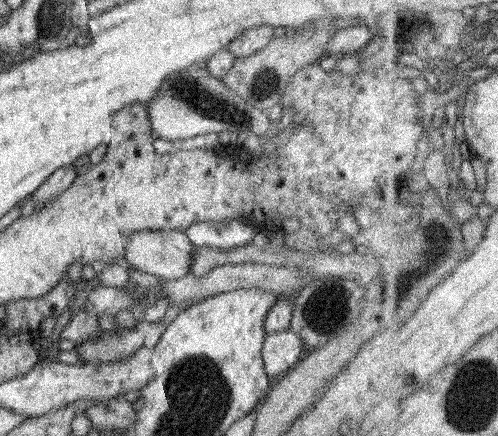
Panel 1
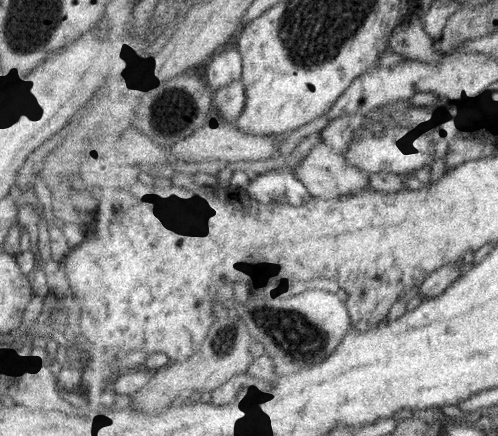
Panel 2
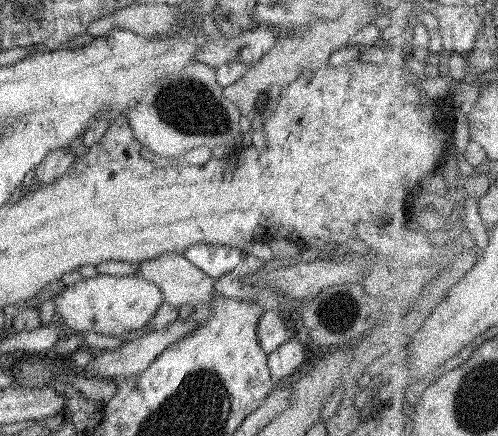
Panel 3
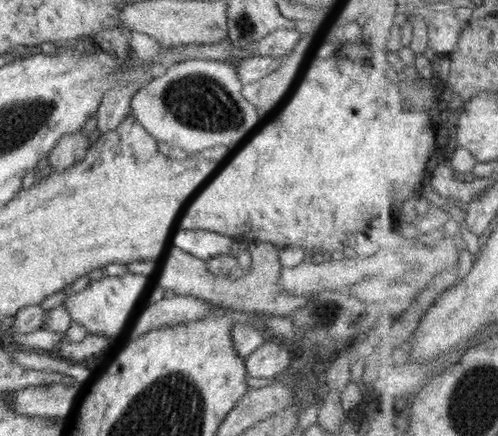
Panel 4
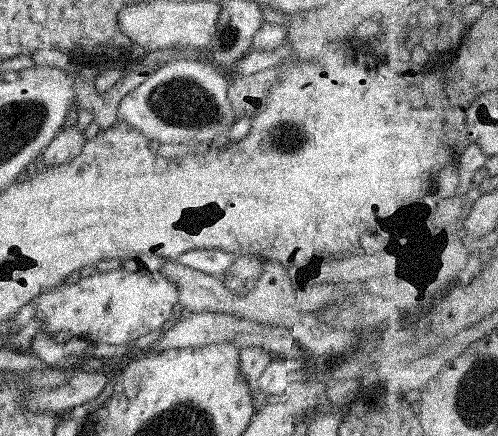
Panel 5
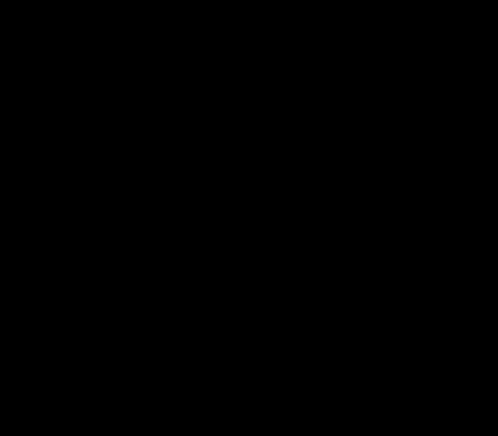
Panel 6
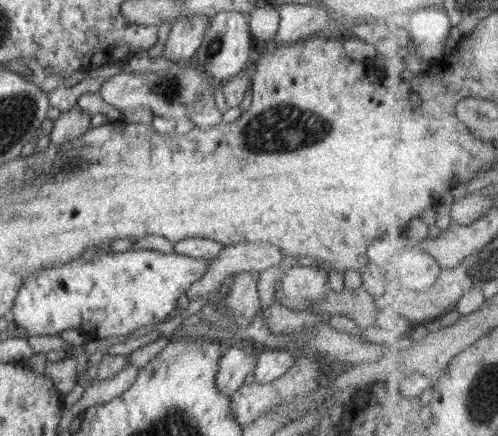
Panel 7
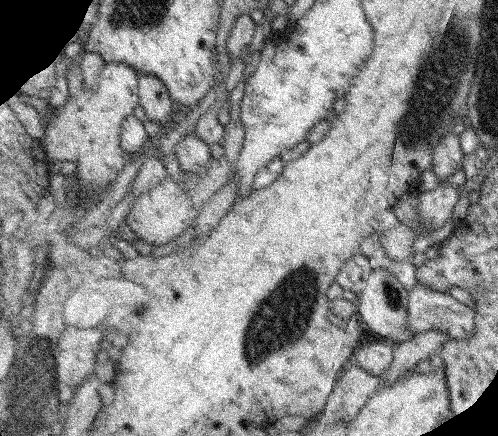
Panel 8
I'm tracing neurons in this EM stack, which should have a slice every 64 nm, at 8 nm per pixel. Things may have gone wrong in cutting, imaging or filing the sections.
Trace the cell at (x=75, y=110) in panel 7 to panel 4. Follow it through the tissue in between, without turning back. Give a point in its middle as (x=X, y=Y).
(x=69, y=151)

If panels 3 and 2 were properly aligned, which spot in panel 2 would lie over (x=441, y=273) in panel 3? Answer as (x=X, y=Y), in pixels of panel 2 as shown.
(x=65, y=144)

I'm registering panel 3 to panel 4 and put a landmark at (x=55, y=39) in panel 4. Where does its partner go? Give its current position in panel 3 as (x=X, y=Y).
(x=46, y=44)

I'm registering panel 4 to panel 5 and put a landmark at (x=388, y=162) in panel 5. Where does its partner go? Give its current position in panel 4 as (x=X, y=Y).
(x=379, y=166)

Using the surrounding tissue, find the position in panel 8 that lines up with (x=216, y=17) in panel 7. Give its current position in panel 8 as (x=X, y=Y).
(x=415, y=330)

